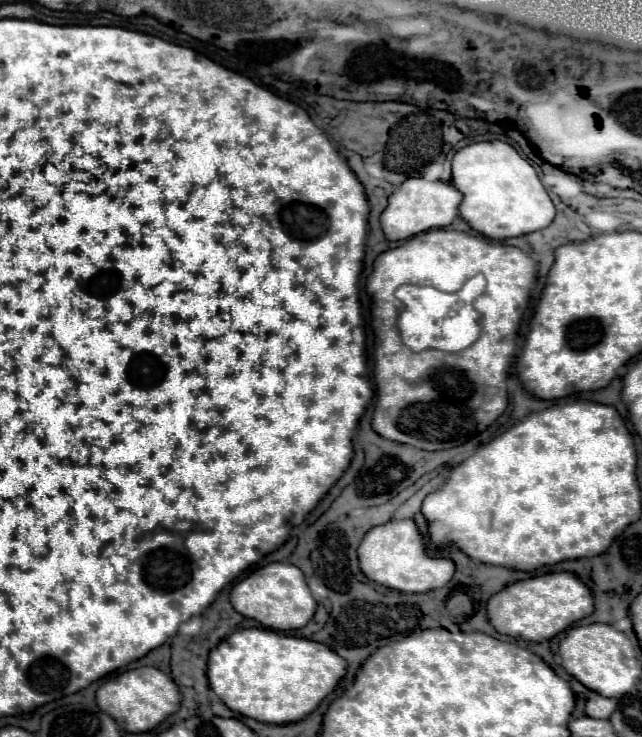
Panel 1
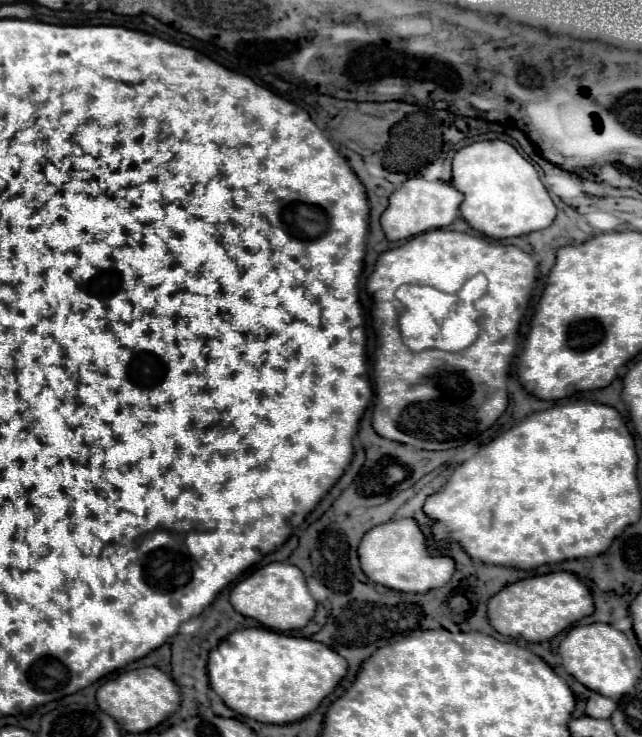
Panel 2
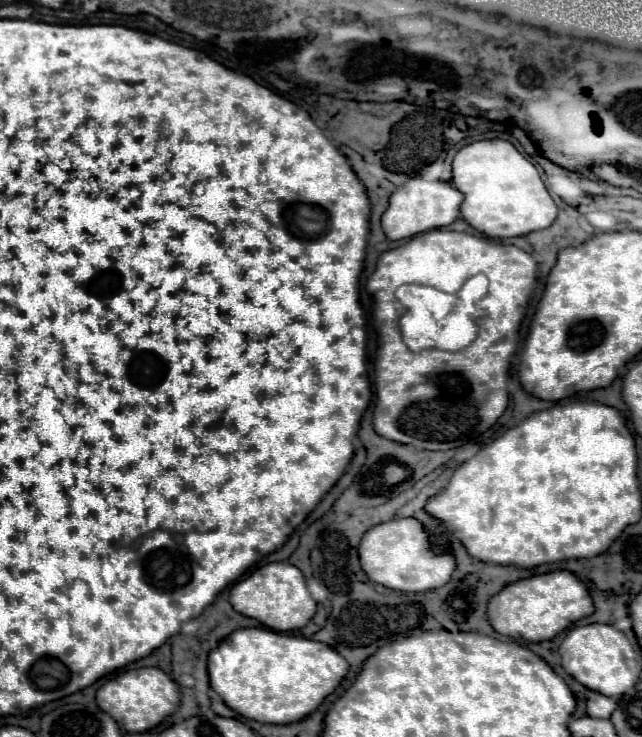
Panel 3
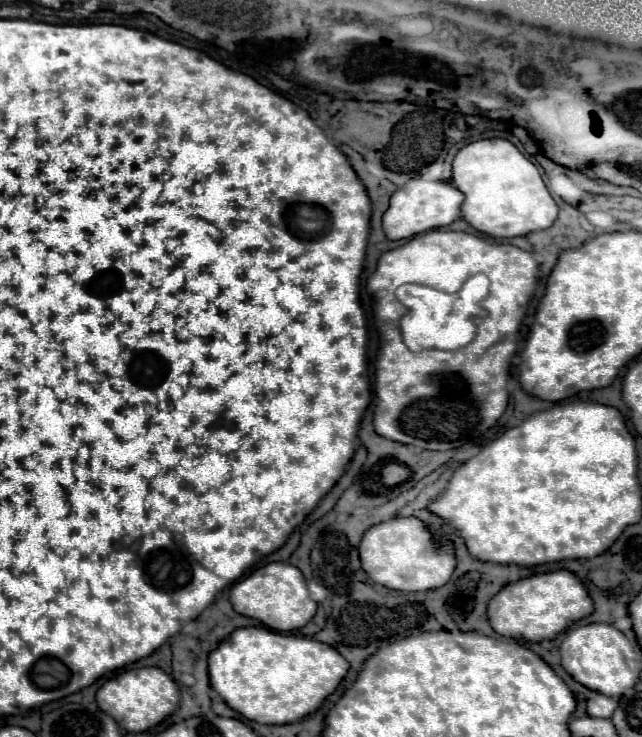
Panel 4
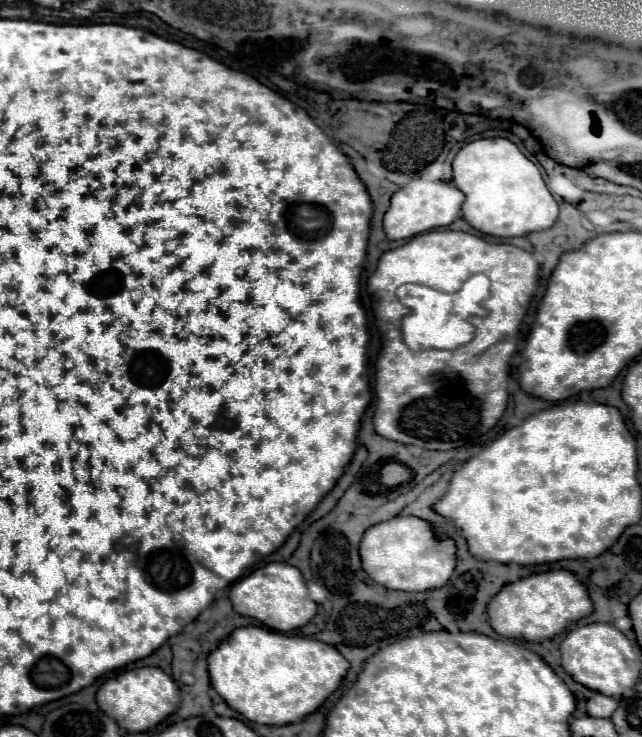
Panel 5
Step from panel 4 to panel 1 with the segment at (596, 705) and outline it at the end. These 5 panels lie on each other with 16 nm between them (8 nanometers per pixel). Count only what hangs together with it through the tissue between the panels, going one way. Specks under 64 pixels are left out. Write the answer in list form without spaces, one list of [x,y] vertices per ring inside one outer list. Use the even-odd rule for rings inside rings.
[[[592,694],[586,702],[586,714],[588,716],[596,716],[596,718],[610,718],[610,714],[616,710],[616,700],[600,696],[600,694]]]

